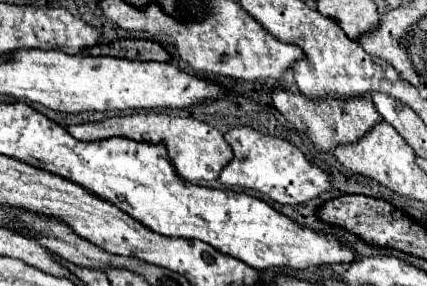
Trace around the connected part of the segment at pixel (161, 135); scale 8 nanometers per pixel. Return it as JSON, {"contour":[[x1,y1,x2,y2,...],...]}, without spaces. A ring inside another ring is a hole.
{"contour":[[138,112,134,116,112,116,100,122,88,122,88,124,72,124,66,126,66,130,76,140,104,140,112,136,124,136,138,142,150,142,150,144,164,144,174,166,178,168,178,174,186,178,188,182,196,184,200,180,216,180,220,170,232,160,232,148,226,144,222,132,212,128,210,124,204,124,194,118,178,118,168,114,154,114,154,112]]}

